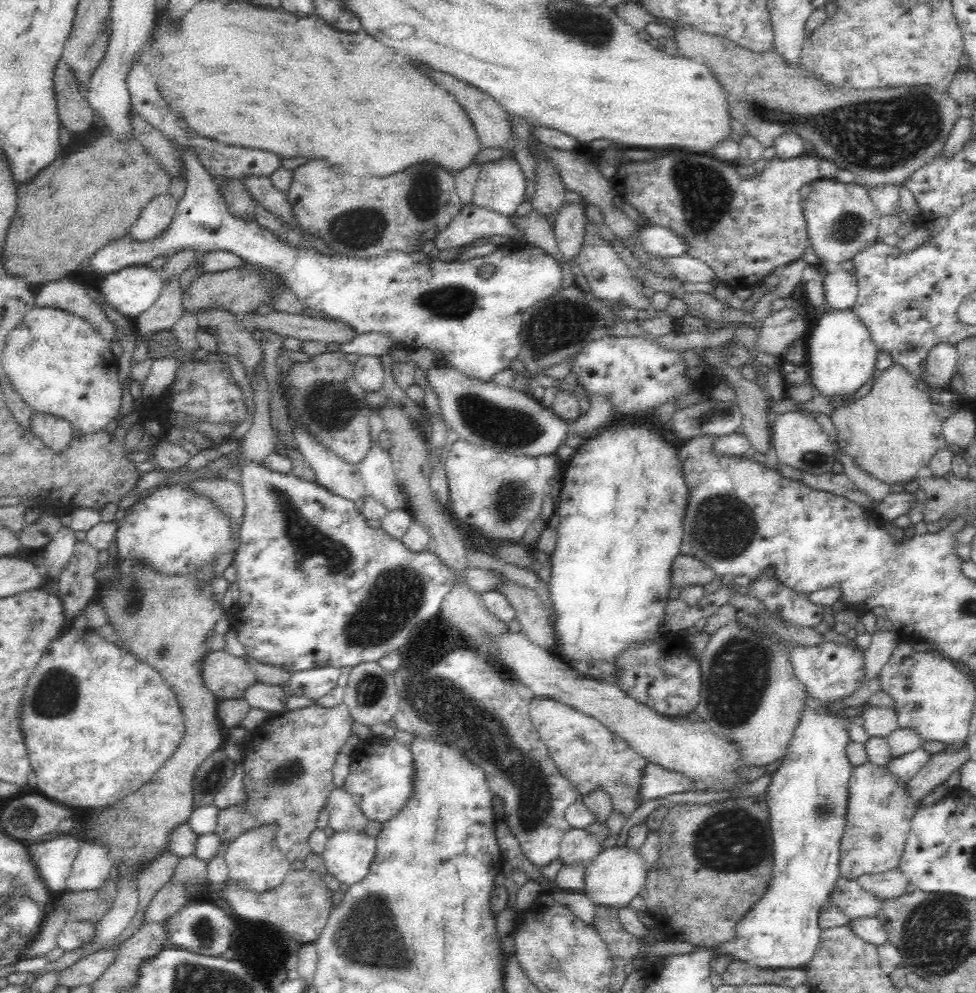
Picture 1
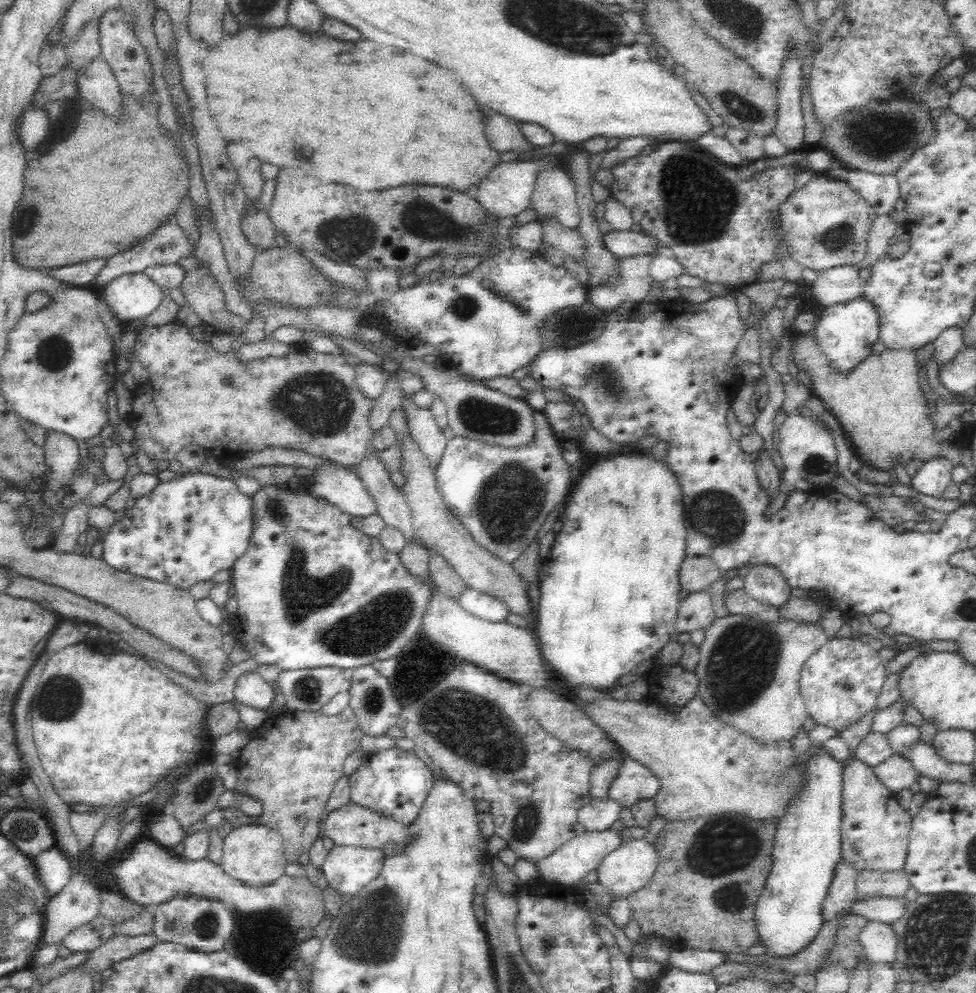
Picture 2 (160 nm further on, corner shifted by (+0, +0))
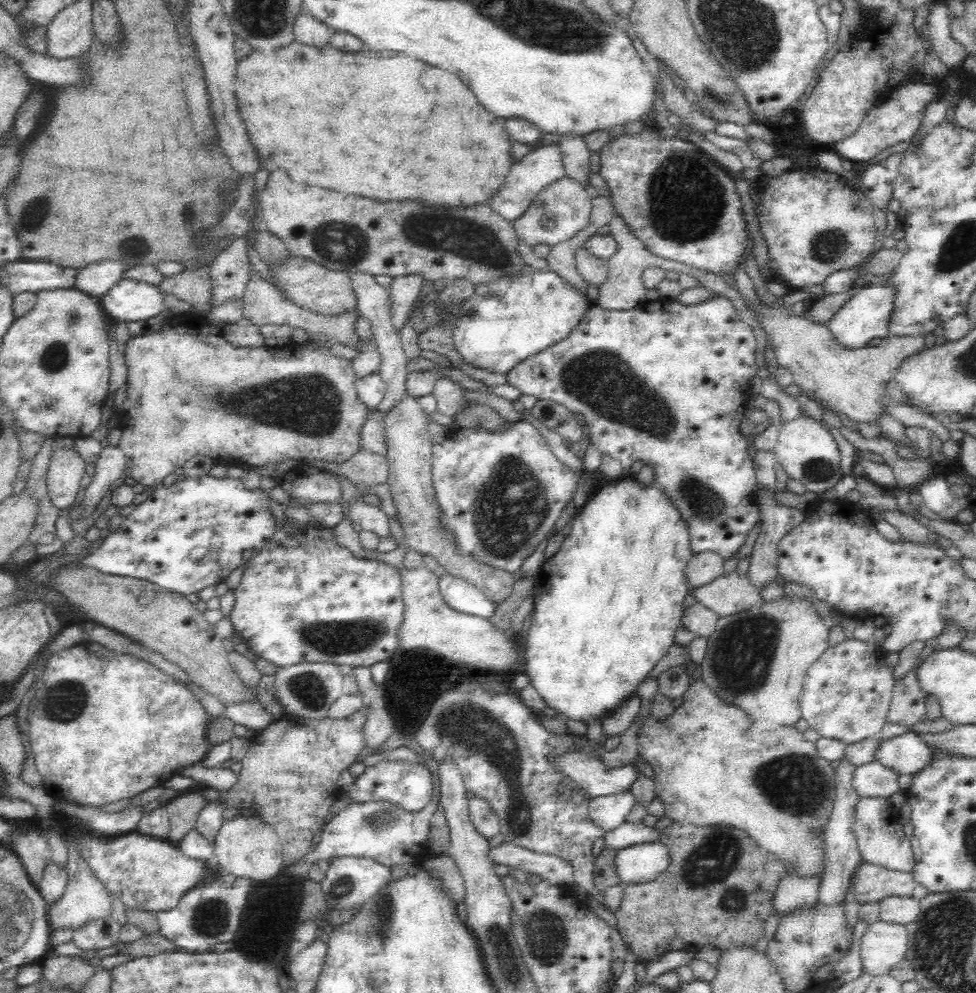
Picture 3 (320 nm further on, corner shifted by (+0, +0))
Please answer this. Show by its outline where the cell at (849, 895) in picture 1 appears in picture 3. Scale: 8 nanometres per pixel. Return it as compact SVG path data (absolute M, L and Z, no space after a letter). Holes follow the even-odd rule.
M889 896L879 900L879 919L884 922L907 925L920 914L920 901L913 896Z

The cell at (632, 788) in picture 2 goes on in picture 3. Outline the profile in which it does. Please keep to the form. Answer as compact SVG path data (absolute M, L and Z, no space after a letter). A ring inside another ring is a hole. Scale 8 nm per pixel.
M568 750L552 758L550 763L586 791L590 798L626 792L636 780L634 765L610 768L601 758L594 758L579 751Z

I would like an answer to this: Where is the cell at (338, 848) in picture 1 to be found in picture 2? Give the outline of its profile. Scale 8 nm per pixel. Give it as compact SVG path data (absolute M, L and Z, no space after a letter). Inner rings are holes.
M335 846L326 857L322 870L327 886L338 891L340 896L354 896L381 873L384 866L382 849Z

